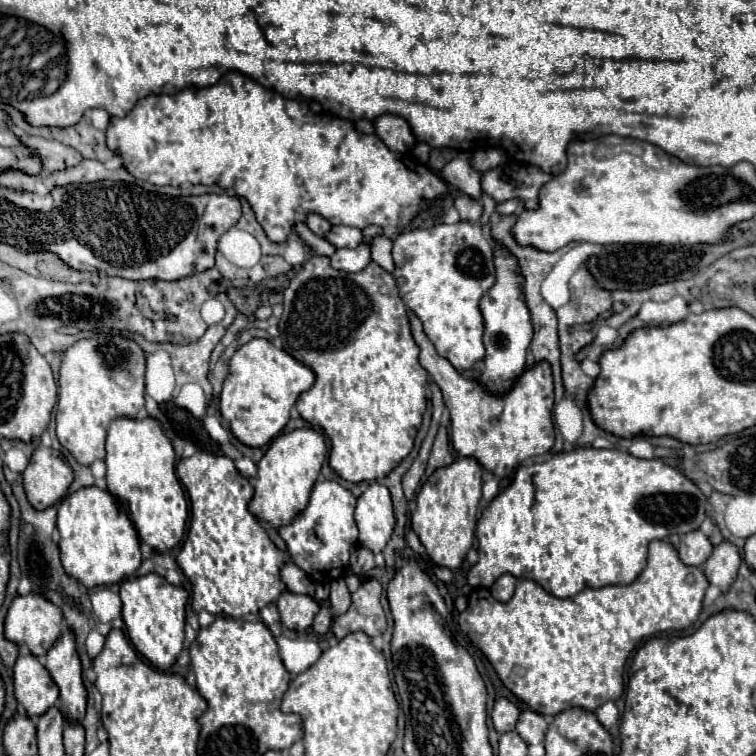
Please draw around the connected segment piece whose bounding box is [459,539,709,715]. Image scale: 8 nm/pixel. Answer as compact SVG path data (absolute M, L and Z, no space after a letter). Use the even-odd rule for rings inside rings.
M665 541L649 543L647 567L629 585L605 585L599 589L583 589L575 597L559 599L543 591L537 583L521 579L515 595L507 603L499 603L487 589L475 589L467 609L459 615L459 627L487 655L503 685L541 715L557 715L571 707L595 711L607 701L617 701L625 691L625 661L637 643L651 633L667 629L685 629L701 613L701 603L709 581L699 567L689 567L679 559L677 549Z

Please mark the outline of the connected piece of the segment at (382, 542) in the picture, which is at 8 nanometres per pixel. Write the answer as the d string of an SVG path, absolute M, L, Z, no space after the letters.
M373 481L363 491L363 495L357 499L355 521L359 527L359 543L371 549L375 555L381 555L395 525L391 497L385 485Z

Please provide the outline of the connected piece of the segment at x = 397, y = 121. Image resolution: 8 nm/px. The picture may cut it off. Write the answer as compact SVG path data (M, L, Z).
M381 115L375 121L375 131L391 151L407 151L417 143L409 123L397 115Z

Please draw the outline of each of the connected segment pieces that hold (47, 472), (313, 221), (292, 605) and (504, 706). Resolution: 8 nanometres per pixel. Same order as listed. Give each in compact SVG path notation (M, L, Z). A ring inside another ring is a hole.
M39 445L27 469L23 471L23 487L35 509L47 509L57 503L69 489L73 471L61 451Z
M311 213L311 215L307 217L307 227L309 227L315 235L319 235L319 237L323 237L323 235L327 235L327 233L331 231L331 223L329 223L327 219L323 219L321 215L315 215L315 213Z
M285 591L279 601L279 615L281 623L291 631L305 631L311 627L313 617L319 613L319 603L309 595L295 595Z
M505 697L497 699L495 707L493 707L493 713L491 713L491 719L493 719L493 725L499 733L513 731L515 723L519 719L519 707L513 701L505 699Z

